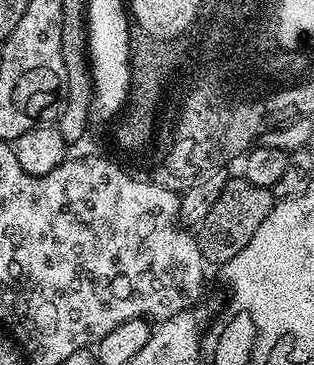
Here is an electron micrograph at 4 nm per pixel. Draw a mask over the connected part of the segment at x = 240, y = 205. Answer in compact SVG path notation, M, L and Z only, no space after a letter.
M229 178L226 189L222 189L218 201L214 201L210 213L206 213L206 217L200 220L195 232L196 244L205 264L223 265L242 253L242 249L250 245L250 237L258 233L258 225L262 225L262 221L266 221L266 217L272 212L273 206L274 196L269 188L250 185L250 181L245 179Z

